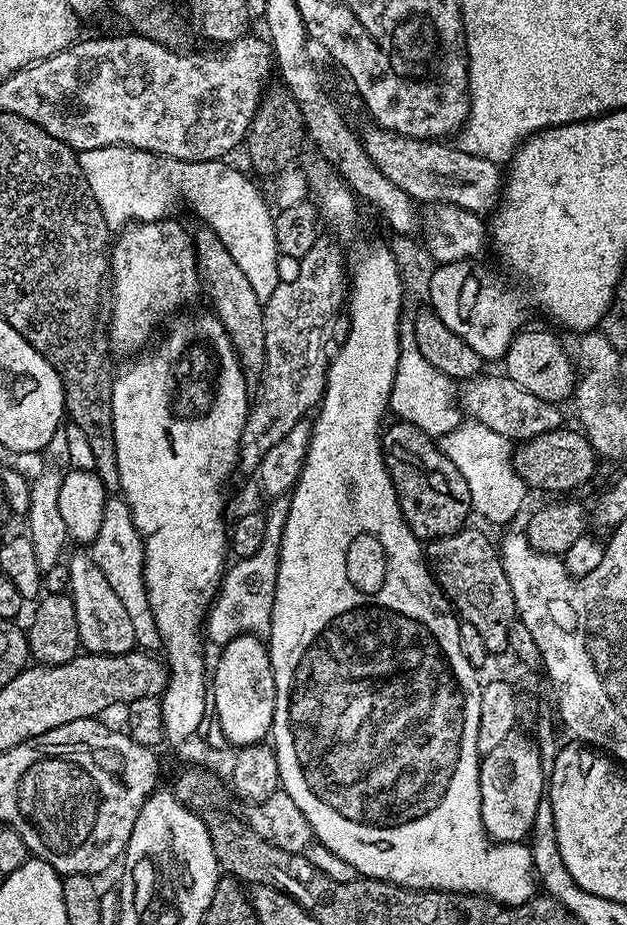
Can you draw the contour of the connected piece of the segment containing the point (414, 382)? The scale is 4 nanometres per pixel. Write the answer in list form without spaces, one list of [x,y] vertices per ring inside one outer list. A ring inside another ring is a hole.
[[[396,234],[391,237],[388,247],[392,252],[399,274],[404,284],[403,310],[399,320],[399,356],[395,370],[395,380],[391,390],[389,409],[403,423],[416,425],[433,438],[445,436],[462,422],[462,413],[457,402],[458,388],[455,381],[422,357],[422,352],[415,341],[414,318],[428,300],[430,282],[438,267],[428,248],[415,237],[408,234]]]

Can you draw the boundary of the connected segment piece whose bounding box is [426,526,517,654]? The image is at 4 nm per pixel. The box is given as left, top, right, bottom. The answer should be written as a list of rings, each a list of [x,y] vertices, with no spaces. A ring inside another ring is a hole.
[[[465,526],[449,536],[427,541],[426,563],[457,617],[478,630],[490,654],[504,654],[508,652],[510,626],[517,619],[514,594],[500,562],[497,545],[488,541],[486,533],[472,527]]]

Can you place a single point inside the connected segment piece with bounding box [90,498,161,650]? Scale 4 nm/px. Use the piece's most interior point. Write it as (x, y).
(118, 550)

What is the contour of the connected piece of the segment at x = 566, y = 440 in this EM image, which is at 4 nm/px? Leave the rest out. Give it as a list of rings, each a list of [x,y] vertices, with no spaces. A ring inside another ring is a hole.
[[[561,426],[546,434],[517,443],[514,448],[516,473],[524,479],[529,489],[552,494],[568,494],[571,488],[584,484],[596,470],[598,457],[592,449],[592,441],[575,427]],[[576,431],[576,432],[575,432]]]

